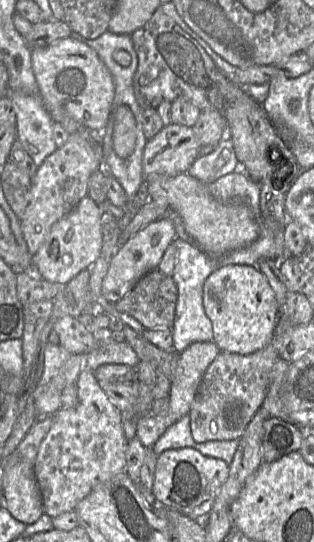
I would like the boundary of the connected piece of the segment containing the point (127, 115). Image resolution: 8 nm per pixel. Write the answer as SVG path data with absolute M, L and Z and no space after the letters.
M126 105L116 107L113 113L113 148L120 158L126 159L132 154L135 148L136 119L132 110Z

